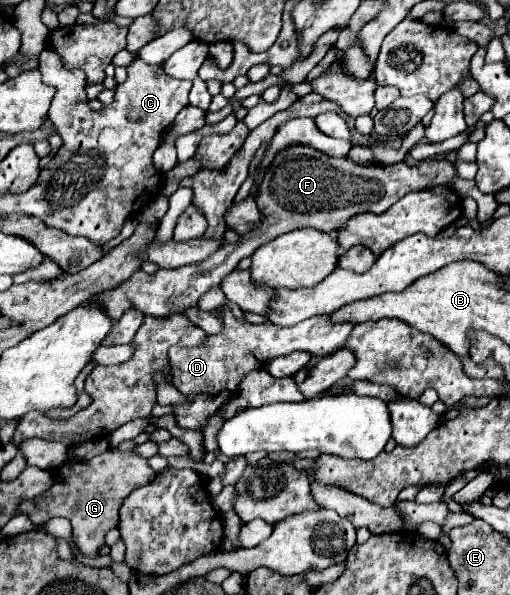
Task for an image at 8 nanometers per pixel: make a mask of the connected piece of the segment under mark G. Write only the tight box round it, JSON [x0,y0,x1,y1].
[18,451,154,557]

